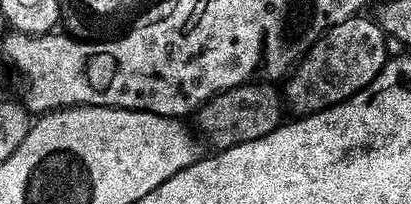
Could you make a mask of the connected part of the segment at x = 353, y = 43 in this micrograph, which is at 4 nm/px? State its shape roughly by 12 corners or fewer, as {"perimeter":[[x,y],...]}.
{"perimeter":[[379,20],[329,29],[282,93],[318,113],[365,89],[389,61]]}

